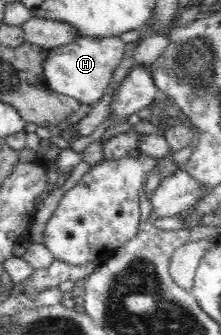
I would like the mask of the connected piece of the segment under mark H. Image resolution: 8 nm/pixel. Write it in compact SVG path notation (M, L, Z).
M88 36L79 37L76 41L49 49L49 55L43 63L44 77L47 84L65 96L79 102L95 106L102 98L113 78L115 69L124 57L126 44L119 37Z

